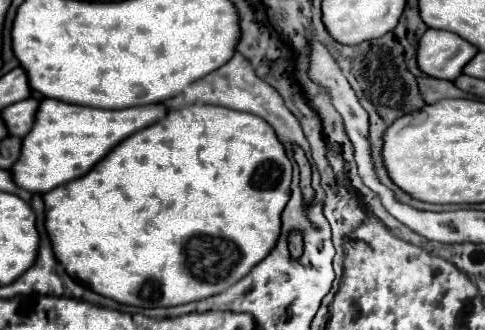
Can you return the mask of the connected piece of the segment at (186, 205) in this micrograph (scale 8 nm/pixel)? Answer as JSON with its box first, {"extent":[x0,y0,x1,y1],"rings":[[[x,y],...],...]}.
{"extent":[43,104,291,308],"rings":[[[189,104],[177,110],[169,110],[169,116],[165,116],[165,120],[159,120],[157,124],[151,124],[149,128],[143,128],[141,132],[135,132],[133,136],[125,138],[121,144],[117,144],[117,148],[113,148],[113,152],[109,152],[109,156],[99,160],[85,176],[71,180],[69,184],[61,184],[61,188],[53,188],[53,192],[43,194],[45,230],[49,234],[53,254],[57,256],[57,260],[61,260],[65,272],[71,278],[75,276],[93,292],[117,300],[121,304],[139,306],[139,308],[181,306],[229,290],[237,280],[247,276],[251,268],[259,264],[273,250],[281,234],[281,212],[289,202],[289,192],[291,192],[289,184],[291,184],[291,162],[285,156],[283,144],[273,134],[273,128],[265,124],[265,120],[249,112],[245,114],[225,106]]]}

